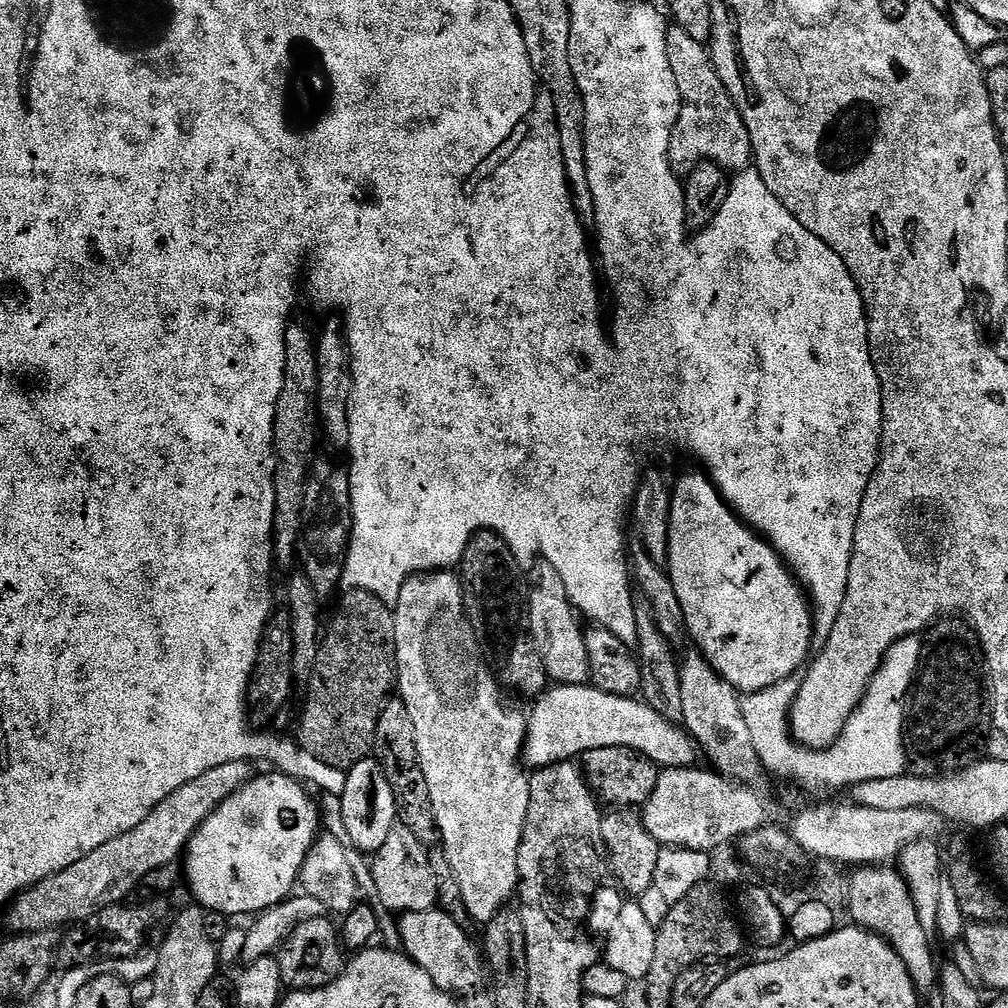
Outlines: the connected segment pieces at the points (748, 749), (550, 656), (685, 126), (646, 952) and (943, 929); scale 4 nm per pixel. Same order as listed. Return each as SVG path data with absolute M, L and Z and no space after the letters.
M691 650L679 661L683 727L706 755L712 759L711 767L721 776L733 782L752 782L762 773L762 765L756 758L754 742L750 742L750 730L746 726L741 697L710 666L699 650Z
M543 562L537 565L536 585L530 588L526 596L528 602L526 623L544 668L548 672L549 681L556 684L589 683L590 658L586 658L585 629L580 628L578 613L568 601L566 586L554 570L554 566Z
M675 26L668 29L665 48L670 74L674 74L674 82L680 91L680 113L668 147L668 165L673 173L683 178L705 162L717 164L728 174L743 172L754 160L750 134L735 102L720 85L709 49L690 38L686 30Z
M600 887L593 896L587 923L602 941L602 956L606 963L614 966L614 970L626 974L629 982L643 981L648 975L650 965L654 963L656 929L650 926L650 922L646 922L646 914L642 914L635 899L629 898L619 887L608 887Z
M931 839L919 840L903 848L898 856L898 871L908 884L908 890L918 912L918 922L925 931L932 934L937 928L939 934L948 940L947 942L956 942L963 937L966 921L958 906L954 886L950 885L947 878L942 879L941 849L939 852L932 843Z

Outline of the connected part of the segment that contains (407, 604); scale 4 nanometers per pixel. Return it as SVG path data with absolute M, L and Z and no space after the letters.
M455 571L409 576L394 605L394 642L398 696L414 718L420 768L430 786L442 847L460 887L463 911L484 926L517 895L520 886L518 850L530 806L529 773L522 763L528 716L504 701L502 685L472 632L464 609L464 588Z

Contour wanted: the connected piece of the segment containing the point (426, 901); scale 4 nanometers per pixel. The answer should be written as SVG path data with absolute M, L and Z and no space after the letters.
M397 823L386 837L382 850L371 857L372 884L376 887L376 896L384 908L395 914L430 910L437 907L440 899L438 878L430 866L429 849L414 834L414 830L405 824Z

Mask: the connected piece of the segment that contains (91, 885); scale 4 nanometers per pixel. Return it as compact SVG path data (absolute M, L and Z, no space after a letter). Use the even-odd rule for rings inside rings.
M246 760L225 762L223 766L214 766L214 770L206 770L206 774L194 778L194 782L186 782L186 786L178 786L178 790L174 790L174 794L170 794L170 798L162 798L162 802L158 802L158 806L154 806L154 810L150 810L148 817L138 826L134 826L134 830L130 830L118 838L110 838L110 842L98 846L98 850L86 854L86 858L78 858L78 862L74 862L74 866L66 866L66 870L38 882L33 888L25 888L19 896L11 901L12 909L8 912L9 929L7 931L19 934L41 932L51 928L60 930L65 926L75 926L81 920L90 919L103 908L109 908L111 904L127 901L128 895L131 892L133 895L139 889L142 878L146 878L146 874L158 870L158 866L175 864L185 855L192 835L202 826L202 822L206 822L206 818L210 818L210 814L214 814L214 810L218 810L218 806L222 806L222 802L226 802L226 798L230 798L230 794L234 794L242 786L246 786L246 782L252 780L254 775L252 768L253 765Z

